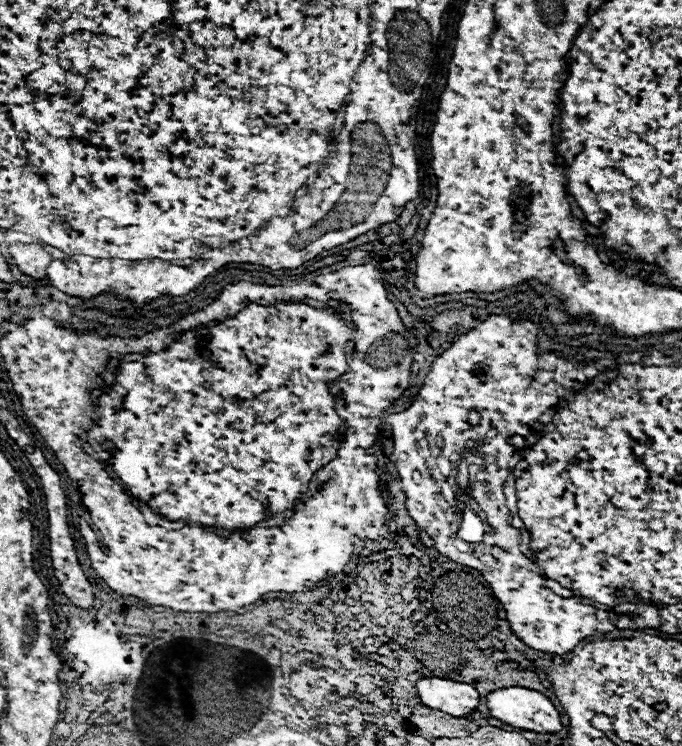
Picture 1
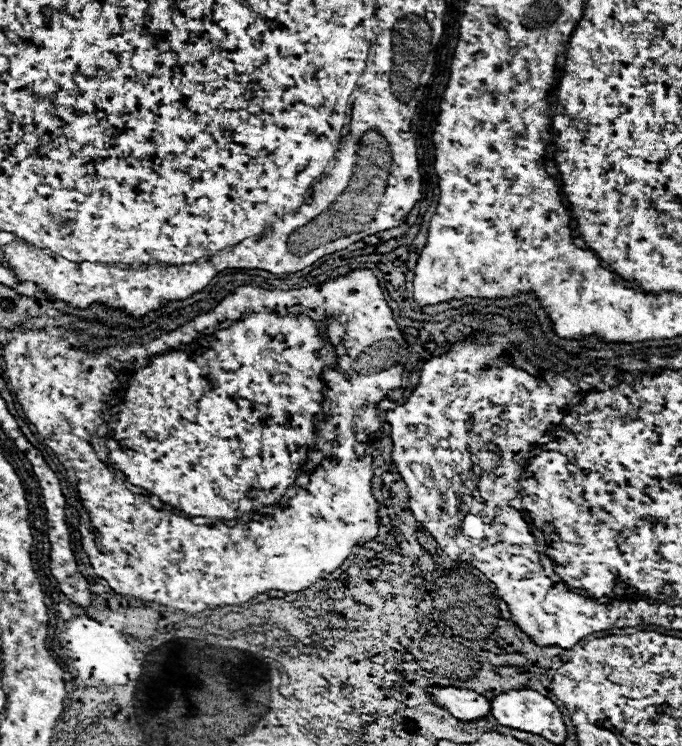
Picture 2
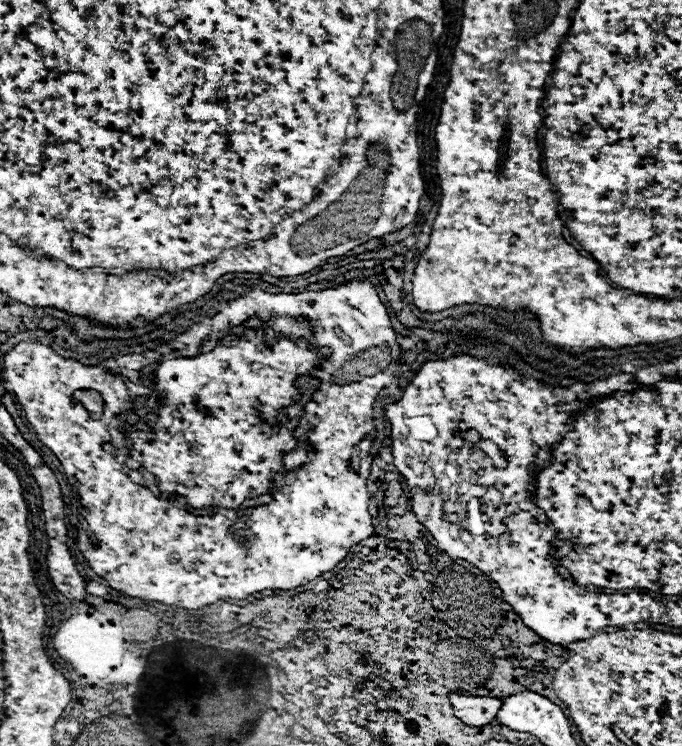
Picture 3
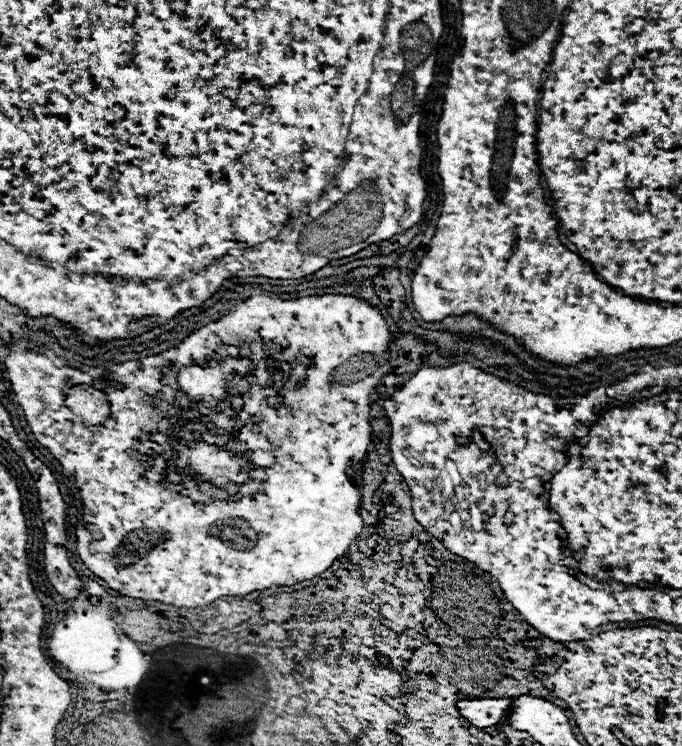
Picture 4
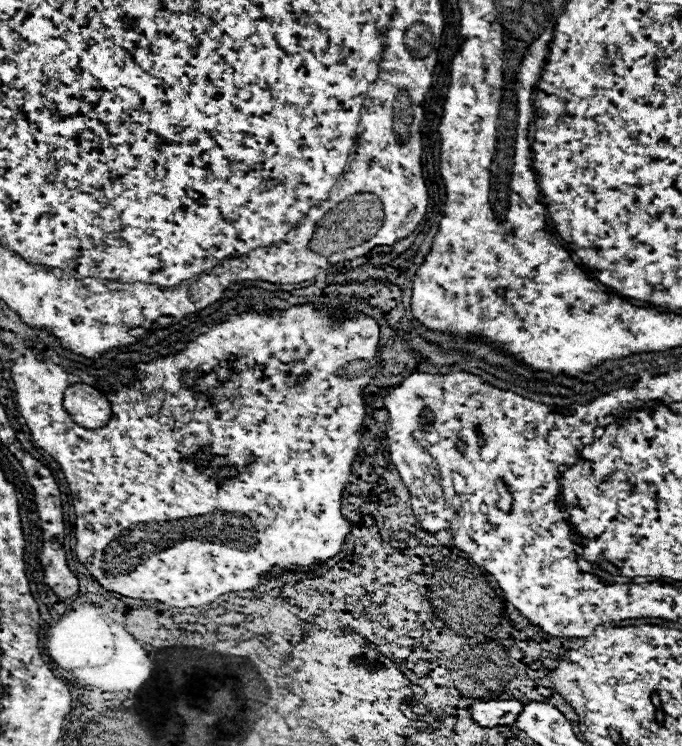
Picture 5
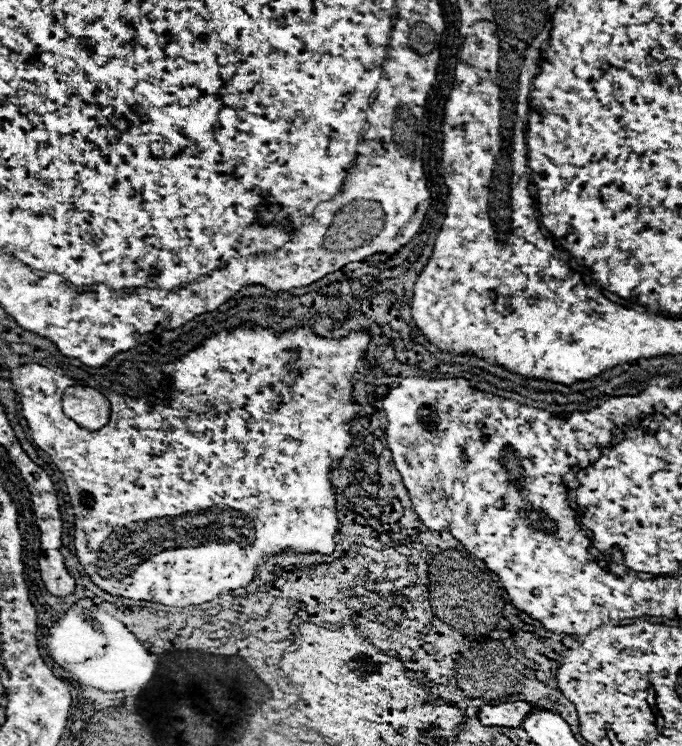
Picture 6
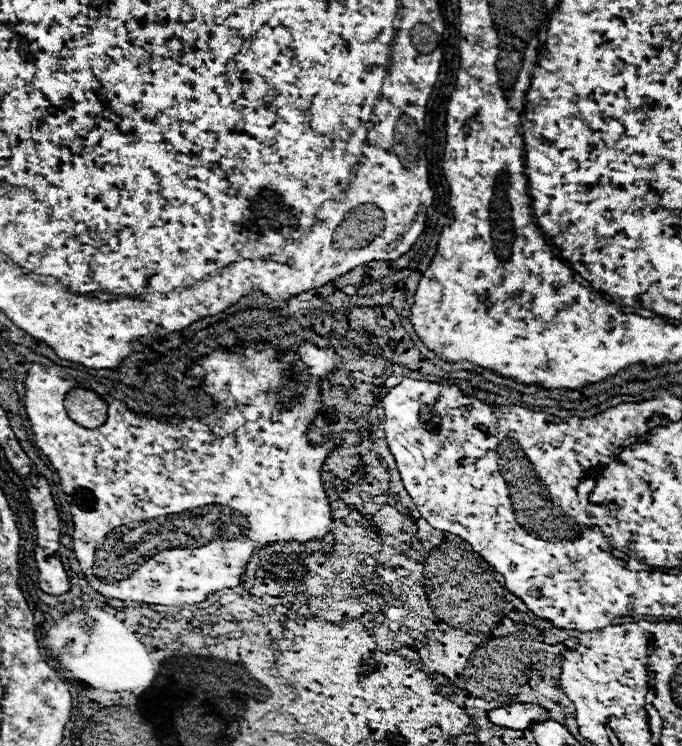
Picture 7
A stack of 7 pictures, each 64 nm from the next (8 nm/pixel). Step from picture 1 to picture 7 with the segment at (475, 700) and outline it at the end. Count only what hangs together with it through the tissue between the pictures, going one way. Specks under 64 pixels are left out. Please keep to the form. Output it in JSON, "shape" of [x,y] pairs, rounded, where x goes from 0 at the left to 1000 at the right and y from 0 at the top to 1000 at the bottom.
{"shape":[[[751,944],[742,949],[718,952],[716,962],[730,973],[774,979],[780,968],[798,968],[798,962],[806,962],[806,954],[789,944]]]}

